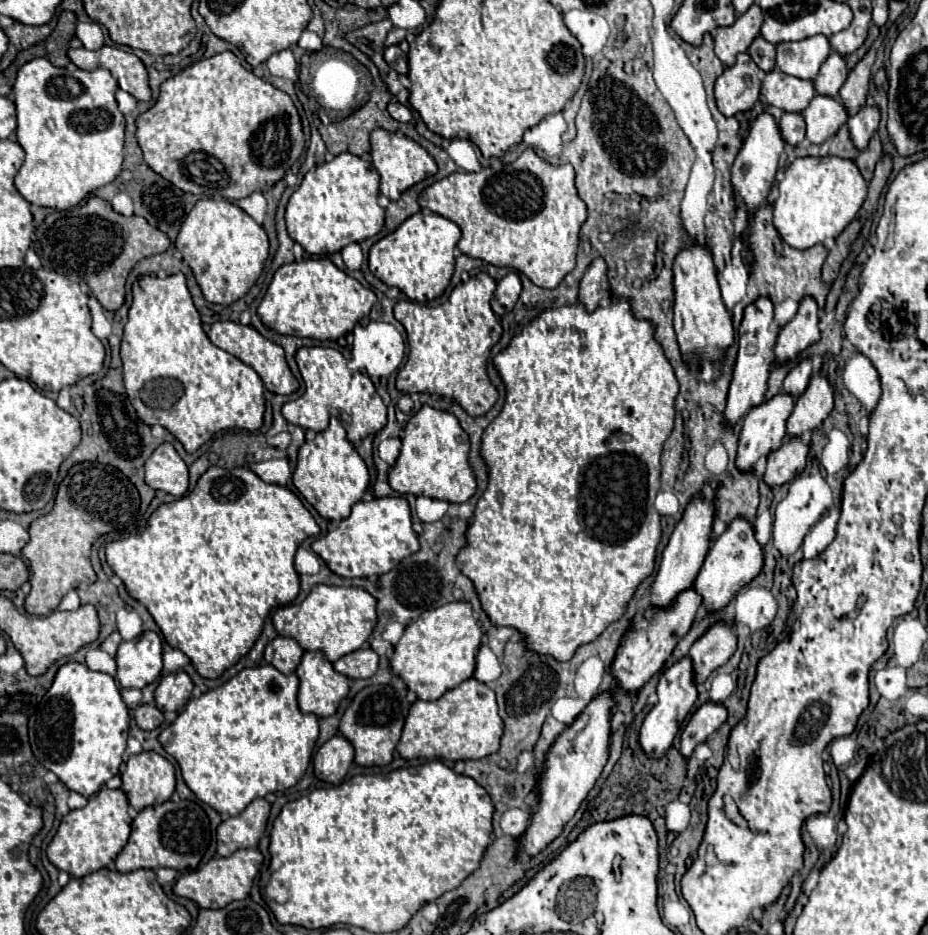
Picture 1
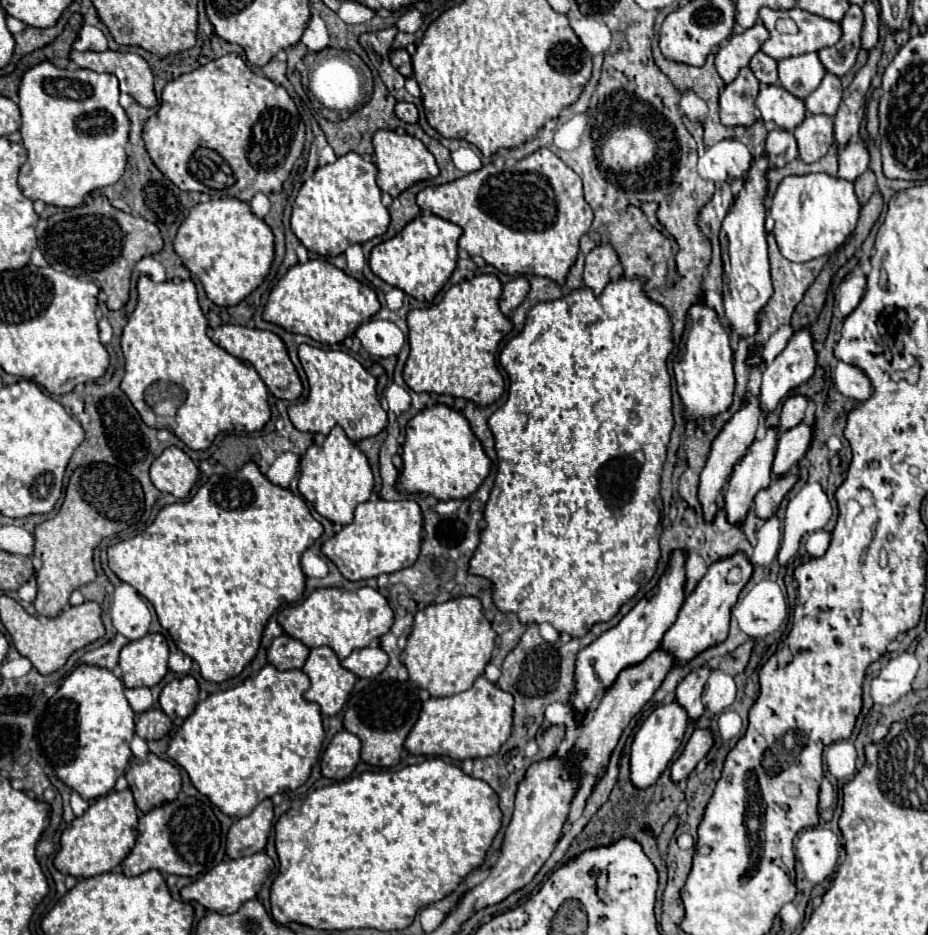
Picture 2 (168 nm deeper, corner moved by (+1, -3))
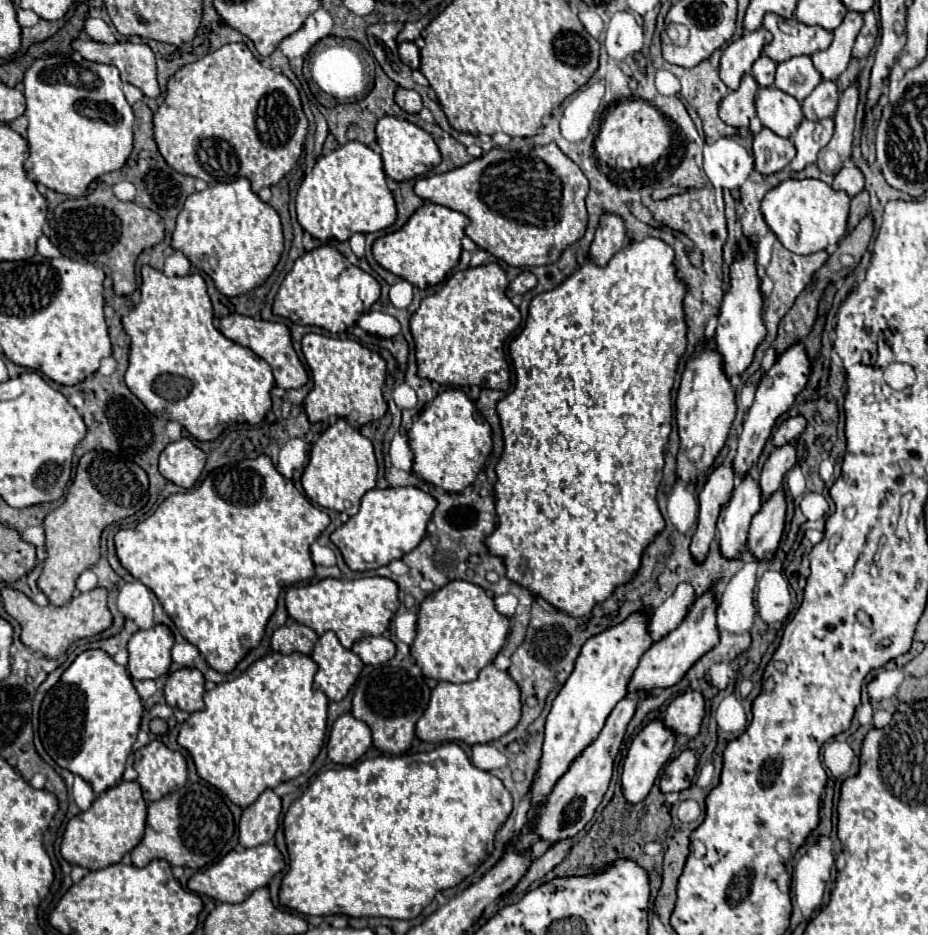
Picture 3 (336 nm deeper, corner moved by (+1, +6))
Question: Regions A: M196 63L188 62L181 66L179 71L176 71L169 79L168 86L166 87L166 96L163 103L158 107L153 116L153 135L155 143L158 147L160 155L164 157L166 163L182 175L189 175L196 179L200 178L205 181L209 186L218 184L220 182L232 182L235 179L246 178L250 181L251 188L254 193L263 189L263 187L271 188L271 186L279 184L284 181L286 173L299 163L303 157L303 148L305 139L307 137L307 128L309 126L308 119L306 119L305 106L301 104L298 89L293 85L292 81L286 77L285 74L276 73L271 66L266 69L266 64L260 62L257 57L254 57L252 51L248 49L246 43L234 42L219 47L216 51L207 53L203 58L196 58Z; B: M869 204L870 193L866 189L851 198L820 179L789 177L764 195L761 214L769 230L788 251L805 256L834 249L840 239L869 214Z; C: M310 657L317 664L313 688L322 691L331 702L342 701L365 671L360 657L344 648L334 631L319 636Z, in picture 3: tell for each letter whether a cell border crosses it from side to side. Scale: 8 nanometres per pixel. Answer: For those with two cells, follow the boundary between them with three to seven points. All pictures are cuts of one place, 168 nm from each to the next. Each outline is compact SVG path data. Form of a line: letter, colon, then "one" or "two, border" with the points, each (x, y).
A: one
B: two, border (851, 198), (846, 225), (848, 230)
C: one

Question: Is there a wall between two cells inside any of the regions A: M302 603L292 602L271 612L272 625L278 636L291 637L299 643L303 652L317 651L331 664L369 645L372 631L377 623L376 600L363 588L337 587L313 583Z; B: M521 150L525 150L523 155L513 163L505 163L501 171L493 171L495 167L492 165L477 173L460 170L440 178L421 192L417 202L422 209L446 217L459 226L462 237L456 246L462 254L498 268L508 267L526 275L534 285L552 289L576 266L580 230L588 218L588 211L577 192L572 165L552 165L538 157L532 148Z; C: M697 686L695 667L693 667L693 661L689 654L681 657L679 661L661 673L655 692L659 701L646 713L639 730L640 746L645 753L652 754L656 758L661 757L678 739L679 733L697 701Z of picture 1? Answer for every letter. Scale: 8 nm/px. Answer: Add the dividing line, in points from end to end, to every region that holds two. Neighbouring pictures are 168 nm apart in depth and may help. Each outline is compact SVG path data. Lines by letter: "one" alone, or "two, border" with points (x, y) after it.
A: one
B: one
C: one

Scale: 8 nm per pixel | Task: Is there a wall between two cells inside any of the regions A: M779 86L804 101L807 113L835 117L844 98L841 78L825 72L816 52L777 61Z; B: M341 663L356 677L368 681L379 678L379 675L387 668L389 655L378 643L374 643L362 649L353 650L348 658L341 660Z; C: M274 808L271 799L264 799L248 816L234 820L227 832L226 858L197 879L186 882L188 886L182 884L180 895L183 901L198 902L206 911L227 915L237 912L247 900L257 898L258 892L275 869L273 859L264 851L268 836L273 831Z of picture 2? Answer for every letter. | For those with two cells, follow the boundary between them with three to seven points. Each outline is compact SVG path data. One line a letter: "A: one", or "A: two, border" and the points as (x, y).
A: two, border (826, 72), (819, 84), (805, 100)
B: one
C: two, border (263, 851), (260, 850), (242, 857), (226, 858)

